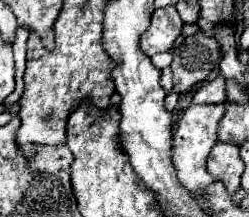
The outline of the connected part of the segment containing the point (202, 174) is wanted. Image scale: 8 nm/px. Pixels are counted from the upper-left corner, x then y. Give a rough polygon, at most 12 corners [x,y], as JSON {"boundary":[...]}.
{"boundary":[[189,105],[171,141],[181,185],[215,181],[205,161],[223,105]]}

